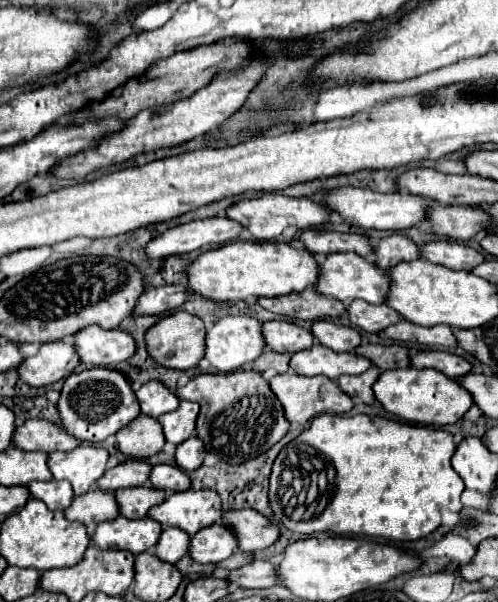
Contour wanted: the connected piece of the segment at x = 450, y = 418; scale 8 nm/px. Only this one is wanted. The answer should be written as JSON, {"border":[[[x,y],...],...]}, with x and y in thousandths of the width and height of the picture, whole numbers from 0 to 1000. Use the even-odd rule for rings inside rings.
{"border":[[[793,613],[793,616],[769,616],[757,636],[749,640],[757,666],[773,676],[773,683],[841,706],[906,706],[918,703],[946,676],[950,663],[938,646],[922,640],[918,630],[894,626],[878,613]]]}

